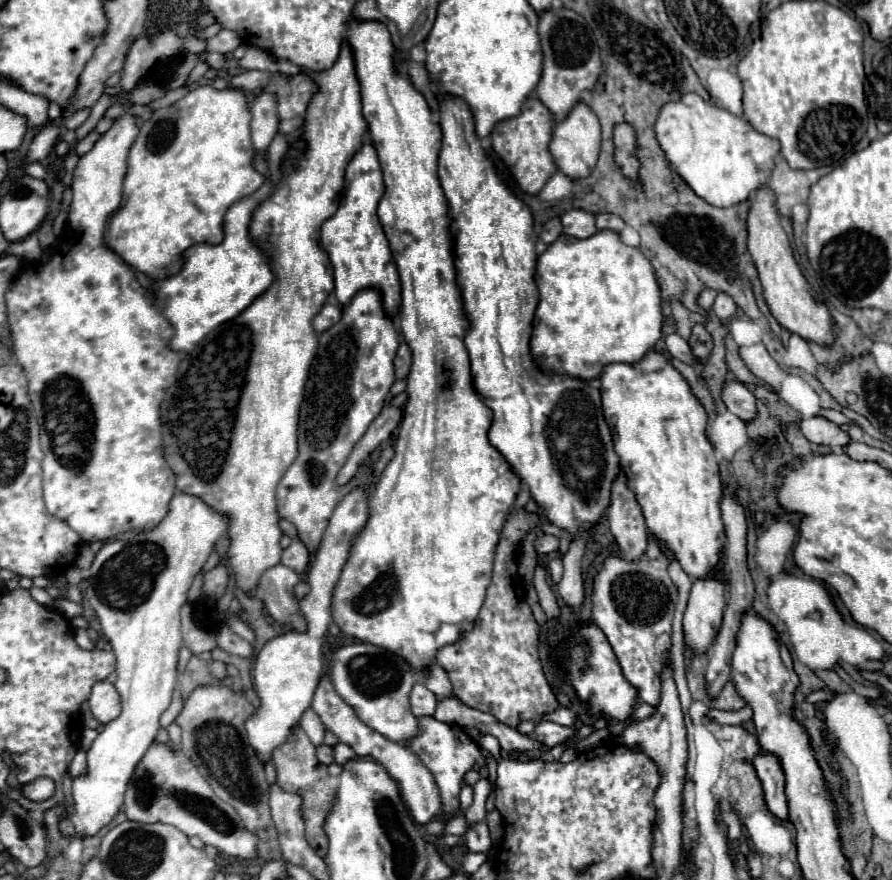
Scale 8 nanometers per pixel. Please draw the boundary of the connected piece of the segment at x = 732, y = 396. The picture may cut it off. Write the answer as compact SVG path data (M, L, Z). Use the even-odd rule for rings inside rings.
M728 381L722 391L722 401L730 413L734 413L744 423L750 423L754 415L758 415L756 409L756 397L738 381Z

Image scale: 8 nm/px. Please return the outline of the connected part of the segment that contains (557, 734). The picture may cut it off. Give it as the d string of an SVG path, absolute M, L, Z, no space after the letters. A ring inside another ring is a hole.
M550 721L536 723L536 729L534 729L532 733L528 733L530 739L540 741L544 747L560 745L560 743L564 743L566 739L570 739L572 735L574 735L574 729L572 729L572 727L564 727L564 725L550 723Z

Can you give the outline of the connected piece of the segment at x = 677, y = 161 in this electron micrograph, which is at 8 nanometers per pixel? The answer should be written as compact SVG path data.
M688 93L676 103L666 103L660 109L660 117L654 125L654 131L674 171L694 189L698 197L702 197L706 203L714 207L732 207L746 201L750 193L758 191L758 187L762 187L768 181L768 177L774 171L774 159L780 153L778 139L770 139L754 131L746 119L736 117L730 111L720 109L716 105L710 105L696 93Z

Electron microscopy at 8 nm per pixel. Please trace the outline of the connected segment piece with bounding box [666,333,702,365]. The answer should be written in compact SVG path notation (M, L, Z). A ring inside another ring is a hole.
M672 333L666 337L666 349L680 361L688 363L688 365L702 365L700 359L694 359L694 355L690 355L690 345L688 341L684 341L680 335Z

